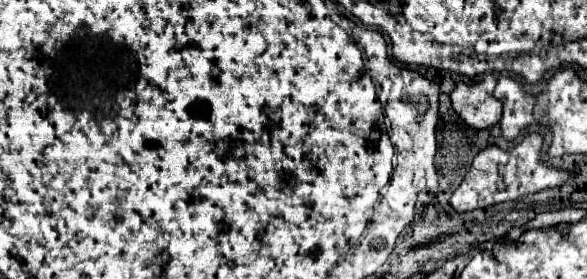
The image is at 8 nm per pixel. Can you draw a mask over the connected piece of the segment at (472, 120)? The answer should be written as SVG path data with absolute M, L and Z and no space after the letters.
M487 75L479 83L473 85L459 83L451 91L453 109L467 127L475 131L483 131L495 127L501 121L503 103L493 95L495 85L497 79L493 75Z

